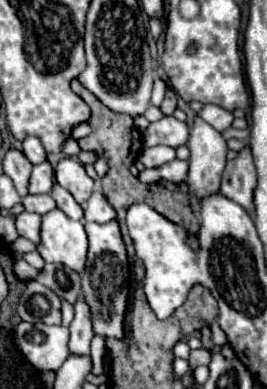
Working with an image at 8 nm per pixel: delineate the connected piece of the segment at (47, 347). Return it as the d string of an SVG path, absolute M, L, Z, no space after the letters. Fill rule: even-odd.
M21 323L17 327L17 345L27 357L27 361L39 369L39 371L57 371L63 361L69 357L67 341L69 341L69 329L59 325L59 327L47 327L43 323L33 325L39 329L45 339L43 343L33 343L31 339L31 323Z

